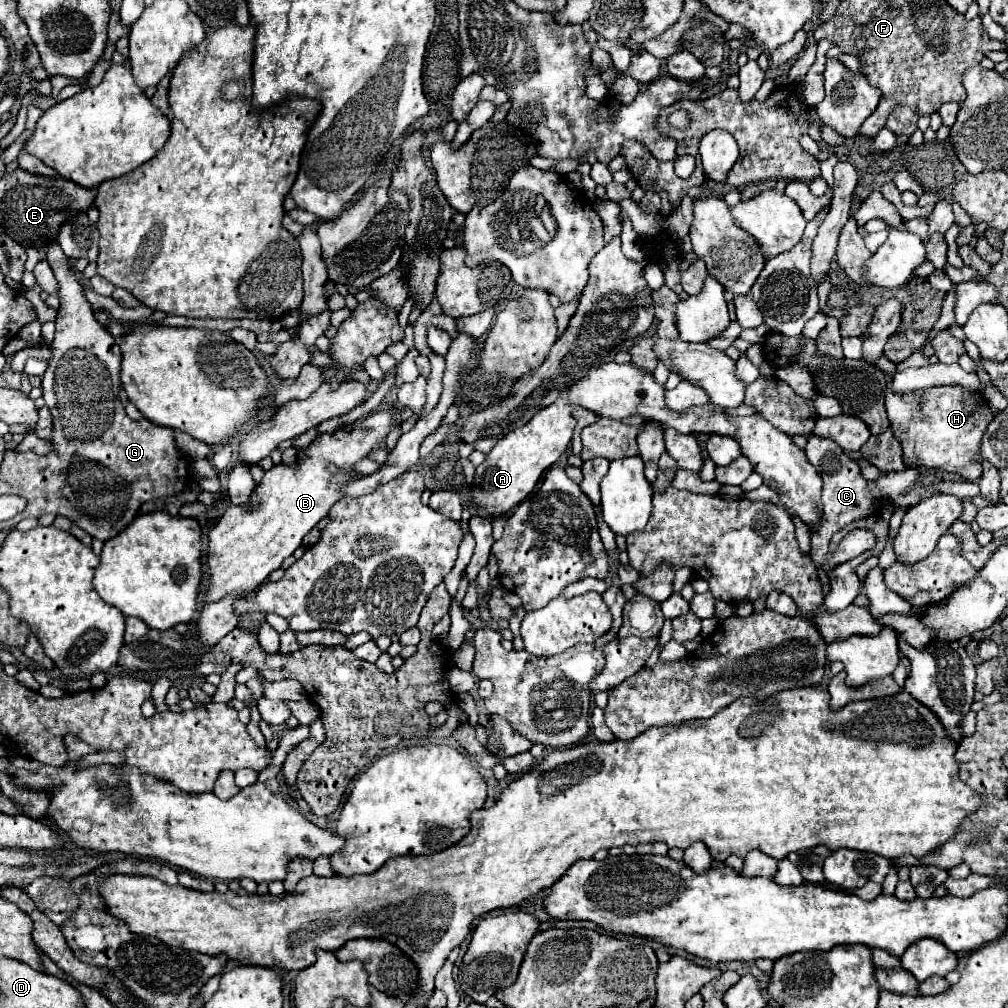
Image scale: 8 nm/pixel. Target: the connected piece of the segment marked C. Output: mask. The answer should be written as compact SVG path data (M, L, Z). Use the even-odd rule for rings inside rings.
M811 435L805 451L809 455L811 465L817 467L817 471L819 471L819 475L823 479L823 497L821 497L823 499L823 513L821 513L819 527L811 535L811 547L813 547L811 559L815 561L817 567L825 569L831 537L839 529L843 529L845 525L849 525L853 521L859 521L859 519L875 513L877 507L879 507L879 503L873 499L871 491L867 489L867 481L863 479L857 461L853 461L851 457L847 457L847 453L835 441Z

